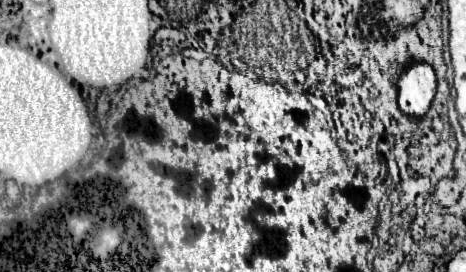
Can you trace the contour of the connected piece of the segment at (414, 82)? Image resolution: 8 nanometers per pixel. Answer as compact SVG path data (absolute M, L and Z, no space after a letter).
M414 62L398 76L398 104L402 114L412 120L422 120L436 96L436 74L432 66Z

